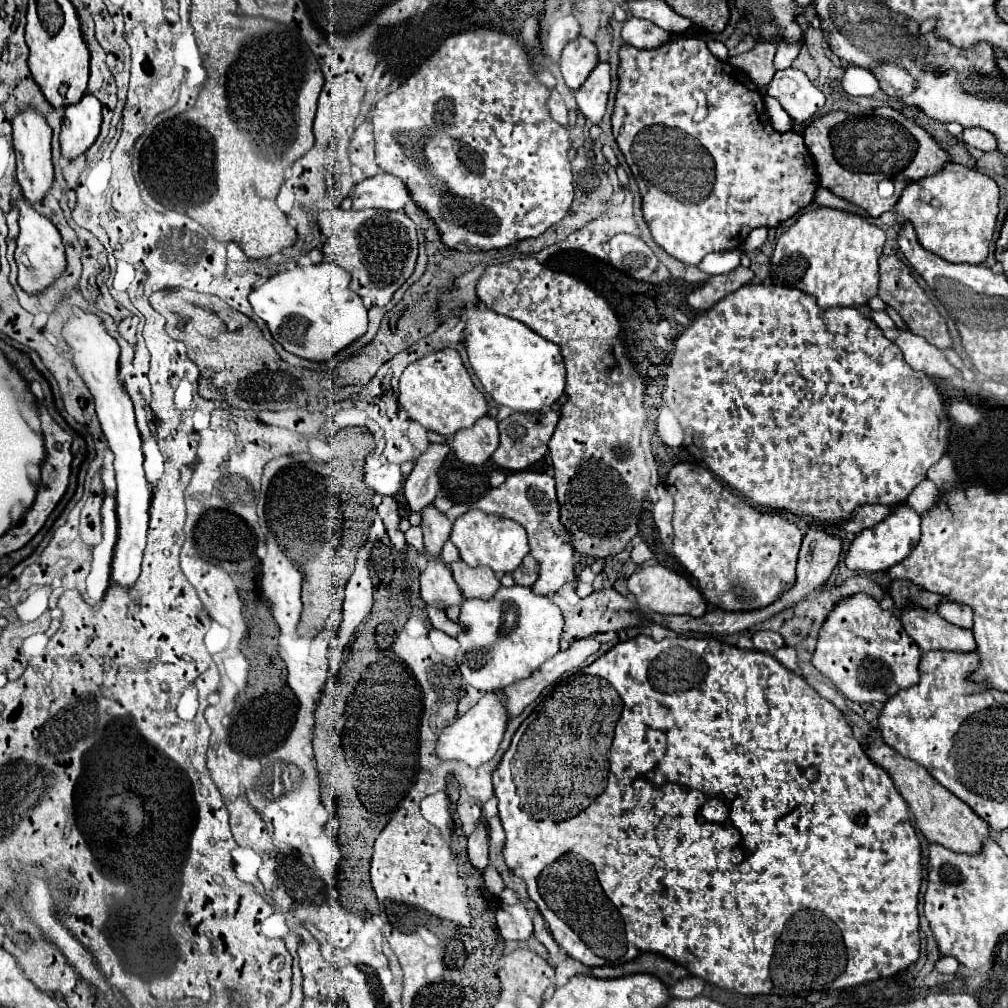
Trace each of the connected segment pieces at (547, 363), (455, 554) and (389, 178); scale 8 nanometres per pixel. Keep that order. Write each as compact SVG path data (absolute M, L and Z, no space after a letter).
M484 307L464 309L464 317L464 345L470 367L498 405L506 405L512 411L534 413L542 407L550 407L564 393L566 369L560 347L540 337L524 323Z
M450 540L442 547L441 557L446 564L459 560L459 551Z
M378 173L362 183L354 185L352 191L352 207L354 209L388 209L398 211L410 201L410 193L406 185L394 175Z

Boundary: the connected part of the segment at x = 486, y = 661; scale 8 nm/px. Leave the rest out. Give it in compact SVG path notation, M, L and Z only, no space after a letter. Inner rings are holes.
M514 585L500 587L488 601L464 599L458 625L462 625L462 633L456 635L460 643L456 665L462 677L478 691L500 691L514 681L530 677L546 659L560 651L558 639L564 617L548 597L534 595L530 587Z

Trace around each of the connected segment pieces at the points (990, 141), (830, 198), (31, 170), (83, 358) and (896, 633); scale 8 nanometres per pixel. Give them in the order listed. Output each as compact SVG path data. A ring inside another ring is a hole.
M964 129L962 137L964 137L966 145L972 145L982 151L994 151L998 147L996 137L992 137L992 133L988 133L986 129Z
M818 186L815 192L814 202L819 206L845 210L845 211L859 214L863 217L869 216L868 213L861 207L858 207L844 199L839 198L828 189L823 188L821 186Z
M34 109L20 111L12 119L12 127L14 127L14 151L16 151L16 181L22 187L22 195L30 203L38 203L54 185L54 169L52 169L52 153L50 153L52 129L44 121L44 117Z
M80 311L72 315L72 319L64 327L64 339L70 345L74 353L74 365L88 385L90 393L96 401L96 413L102 425L102 431L108 439L108 445L114 453L114 469L116 469L116 501L118 501L118 543L114 549L112 559L112 581L120 583L124 587L132 587L140 575L140 563L146 547L146 533L148 533L148 509L150 509L150 491L148 481L144 477L144 453L142 453L142 441L134 419L134 407L128 397L128 393L118 385L118 355L120 347L118 343L106 333L106 327L102 325L102 319L94 313Z
M856 593L832 609L820 629L812 663L832 679L844 697L858 703L886 703L898 691L920 681L920 647L892 611L880 609L878 601L864 593Z

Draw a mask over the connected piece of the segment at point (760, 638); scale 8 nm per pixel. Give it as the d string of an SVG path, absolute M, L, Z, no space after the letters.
M758 631L754 633L752 637L754 645L758 651L764 651L764 653L774 653L776 649L784 647L784 639L780 633L774 633L774 631Z

